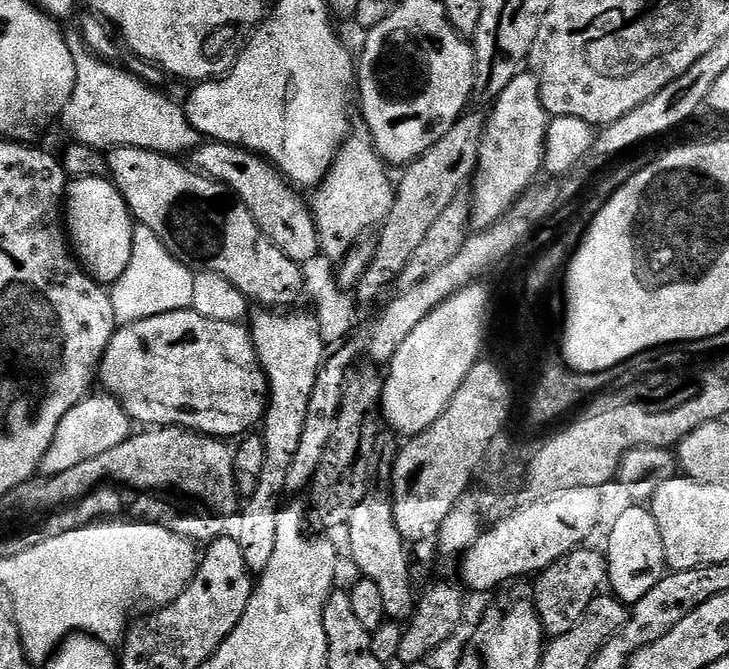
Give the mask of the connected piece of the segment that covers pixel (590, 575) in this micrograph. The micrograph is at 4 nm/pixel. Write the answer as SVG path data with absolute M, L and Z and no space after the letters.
M592 546L575 548L570 554L558 558L545 572L535 577L534 603L544 631L555 638L566 634L586 614L590 602L605 587L608 579L608 561L603 551L595 552Z

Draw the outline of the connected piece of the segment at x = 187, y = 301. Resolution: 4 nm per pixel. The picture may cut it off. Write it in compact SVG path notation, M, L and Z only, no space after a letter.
M140 230L133 235L130 266L126 274L122 274L122 278L118 278L118 282L110 288L114 314L121 325L133 324L136 320L154 318L167 312L177 312L183 308L191 309L194 272L187 268L189 265L183 259L180 261L175 258L180 259L173 255L169 245L156 237L155 232Z

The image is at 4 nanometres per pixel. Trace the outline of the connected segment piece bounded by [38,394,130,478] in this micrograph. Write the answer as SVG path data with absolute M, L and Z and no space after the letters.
M107 394L89 395L78 401L54 430L54 442L50 442L50 450L42 458L38 469L41 477L47 478L62 474L62 470L74 470L82 462L90 462L90 458L98 458L98 454L106 454L106 450L114 450L130 435L130 421L124 408L118 401Z

